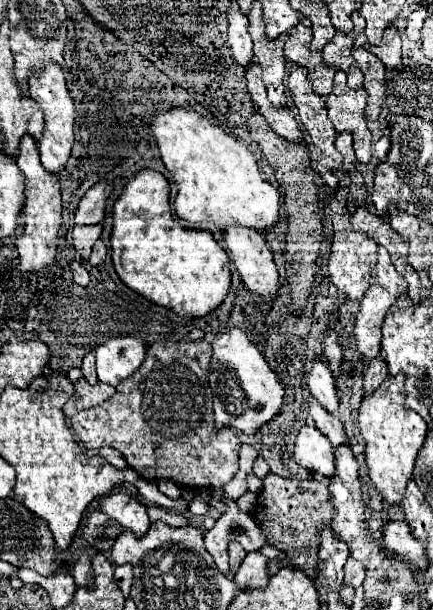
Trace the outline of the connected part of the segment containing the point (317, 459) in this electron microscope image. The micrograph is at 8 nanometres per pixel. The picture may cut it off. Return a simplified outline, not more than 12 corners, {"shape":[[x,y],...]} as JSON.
{"shape":[[303,426],[293,458],[305,470],[335,474],[333,446],[315,426]]}

